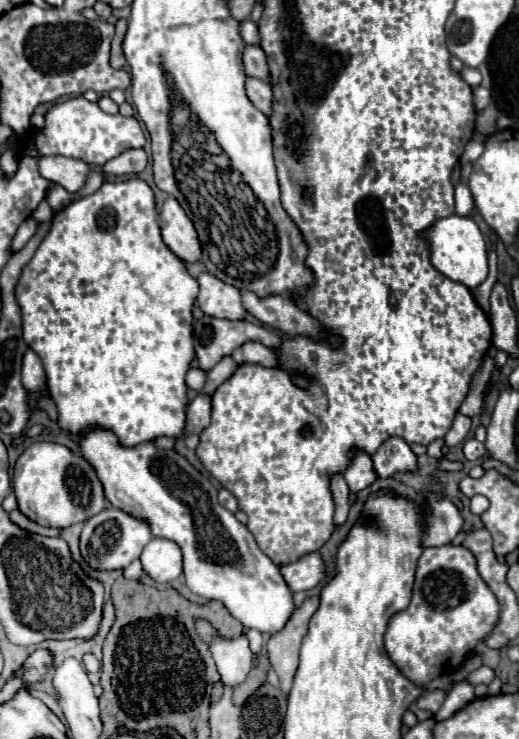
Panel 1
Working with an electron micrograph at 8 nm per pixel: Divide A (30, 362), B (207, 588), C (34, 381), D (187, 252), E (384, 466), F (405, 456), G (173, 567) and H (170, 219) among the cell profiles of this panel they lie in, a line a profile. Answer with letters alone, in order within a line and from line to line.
A C
B
D H
E F
G

